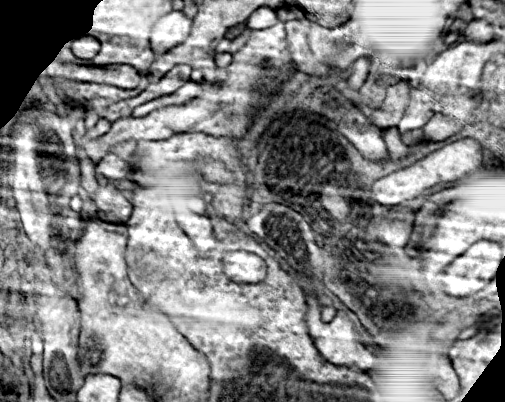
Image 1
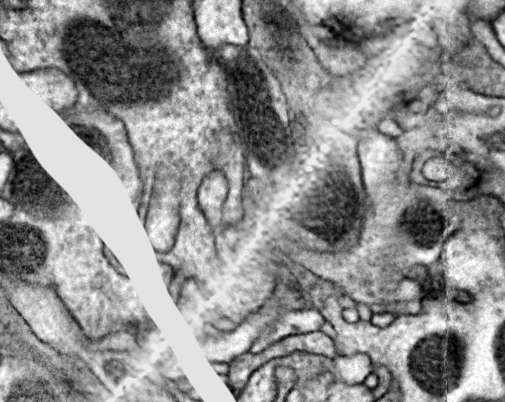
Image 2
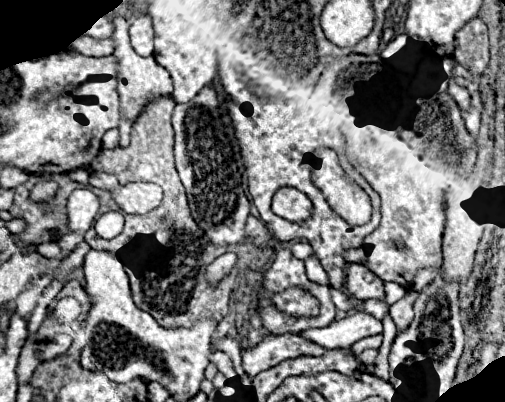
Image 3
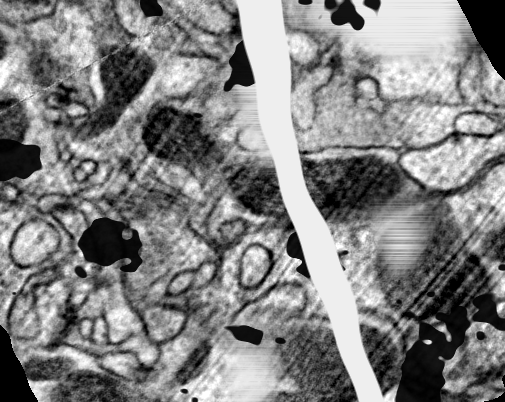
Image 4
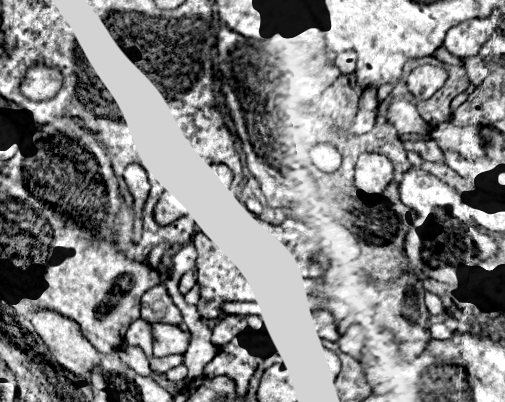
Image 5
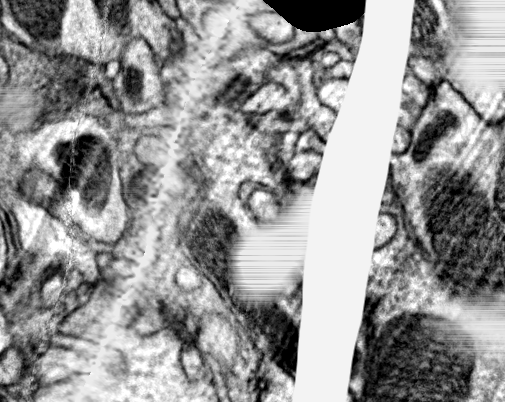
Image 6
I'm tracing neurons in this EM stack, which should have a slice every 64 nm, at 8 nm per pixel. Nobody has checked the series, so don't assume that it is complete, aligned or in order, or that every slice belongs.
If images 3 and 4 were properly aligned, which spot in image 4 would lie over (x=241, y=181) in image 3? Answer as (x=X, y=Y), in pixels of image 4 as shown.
(x=281, y=219)

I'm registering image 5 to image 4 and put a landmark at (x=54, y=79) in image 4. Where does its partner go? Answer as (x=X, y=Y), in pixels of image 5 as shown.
(x=470, y=314)

